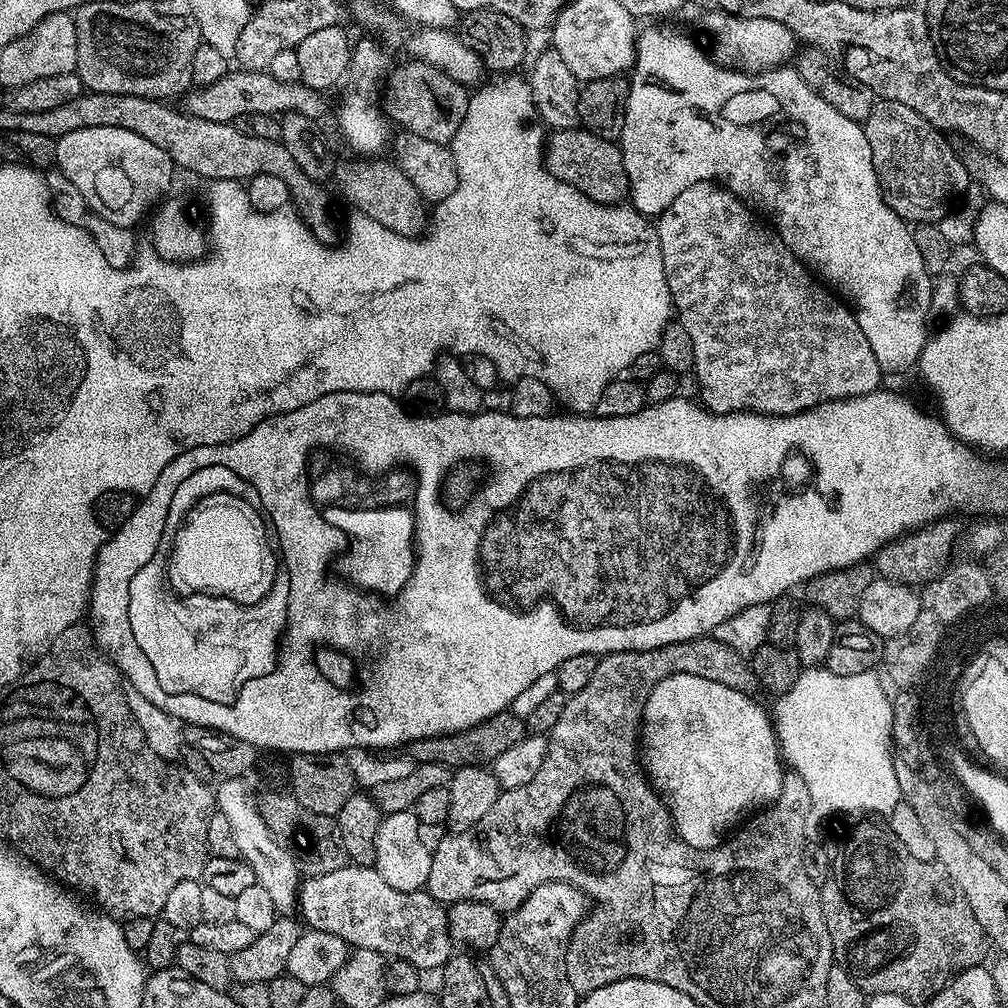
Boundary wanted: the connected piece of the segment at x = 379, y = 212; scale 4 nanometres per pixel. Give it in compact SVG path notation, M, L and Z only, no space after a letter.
M352 159L356 160L349 164L341 163L334 173L335 183L340 183L345 198L353 204L351 207L374 218L374 222L386 226L386 230L394 230L394 234L419 237L429 227L430 208L424 196L418 194L414 182L410 182L410 178L406 178L406 174L391 159Z

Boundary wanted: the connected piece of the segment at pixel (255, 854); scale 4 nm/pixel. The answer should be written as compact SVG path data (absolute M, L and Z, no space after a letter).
M227 777L215 789L217 811L225 815L232 827L241 859L254 870L256 882L269 891L277 913L288 914L297 907L302 874L294 855L274 835L262 818L259 801L241 777Z

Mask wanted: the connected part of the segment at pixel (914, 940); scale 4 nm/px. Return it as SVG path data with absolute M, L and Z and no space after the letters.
M878 826L856 828L856 836L852 836L852 840L847 840L844 843L844 851L845 858L841 858L839 863L836 863L837 871L834 877L834 886L820 888L820 905L826 922L826 930L830 930L830 942L832 943L832 954L835 963L852 975L854 982L864 993L902 994L902 998L907 1000L927 1002L932 997L937 996L959 972L975 968L983 961L980 959L984 956L986 937L982 926L978 926L978 918L974 918L974 910L970 910L966 898L961 894L960 889L953 884L952 879L944 873L943 868L933 862L918 862L918 858L910 858L906 846L902 846L902 842L898 842L898 838L894 838L891 828L884 832L880 832Z

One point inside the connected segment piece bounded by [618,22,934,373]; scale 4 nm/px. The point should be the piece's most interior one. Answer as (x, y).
(781, 149)

